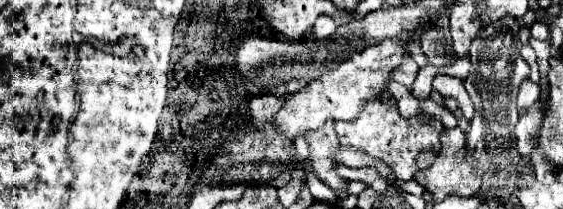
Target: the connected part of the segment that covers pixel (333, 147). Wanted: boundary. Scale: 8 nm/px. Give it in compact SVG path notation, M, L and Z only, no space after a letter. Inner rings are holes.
M333 121L326 122L322 129L308 131L304 134L305 140L309 143L309 160L313 172L326 185L332 188L339 188L338 183L344 183L336 171L337 164L335 154L340 148L337 133ZM332 123L332 124L329 124Z

